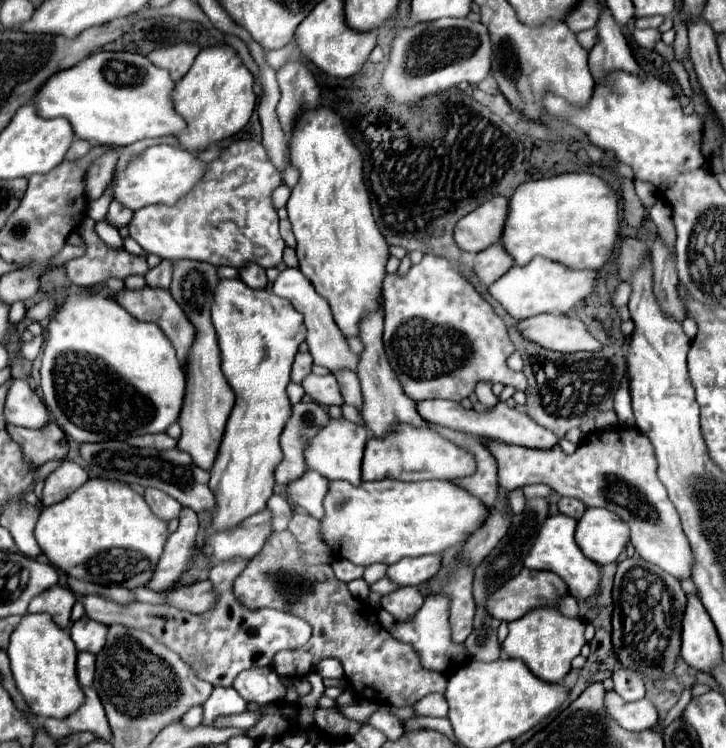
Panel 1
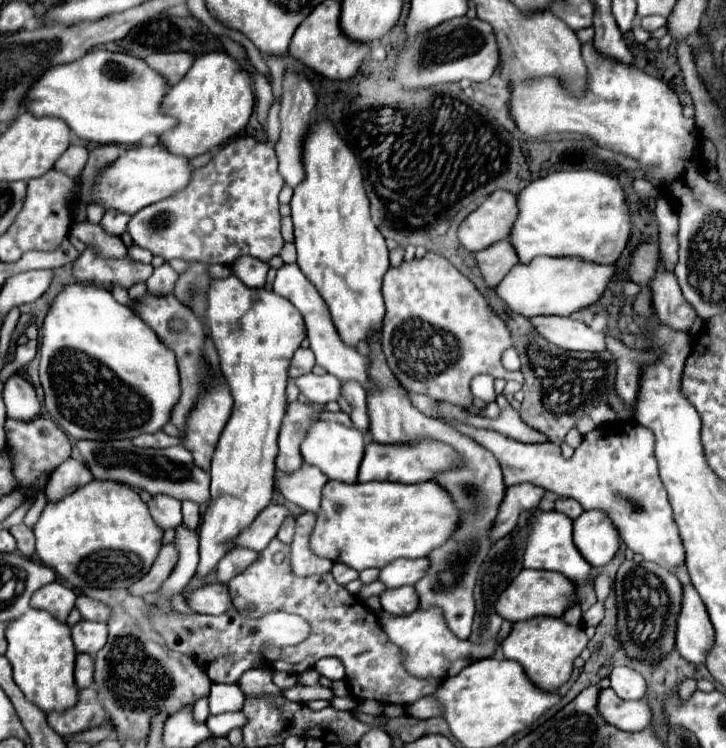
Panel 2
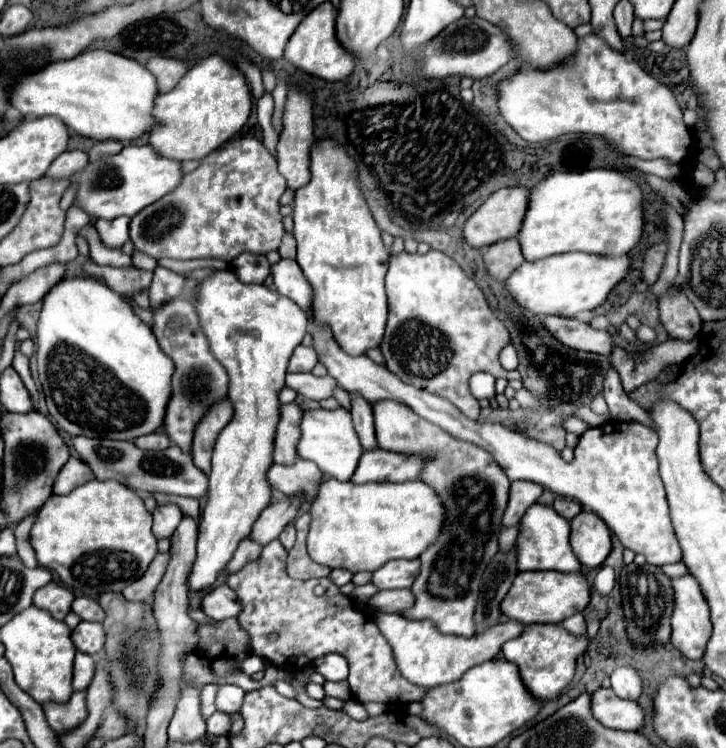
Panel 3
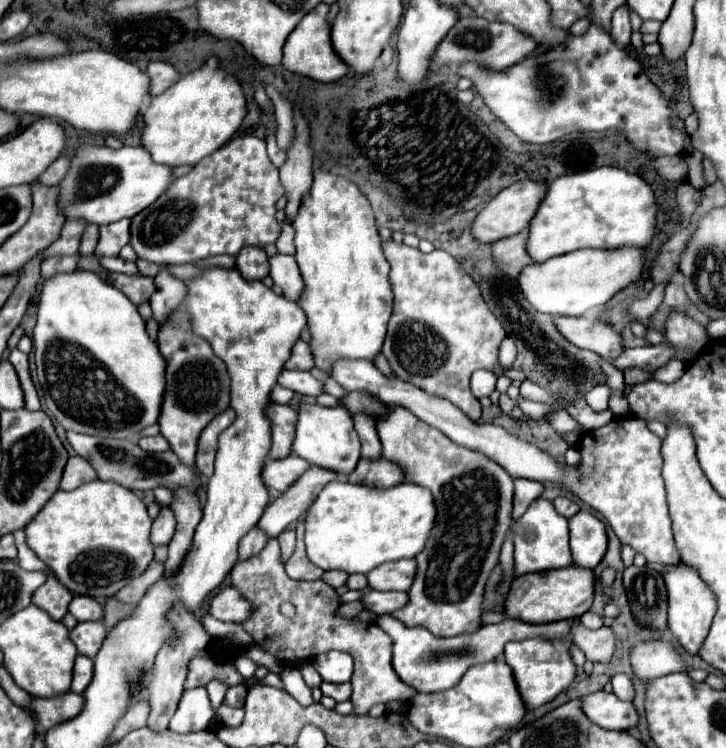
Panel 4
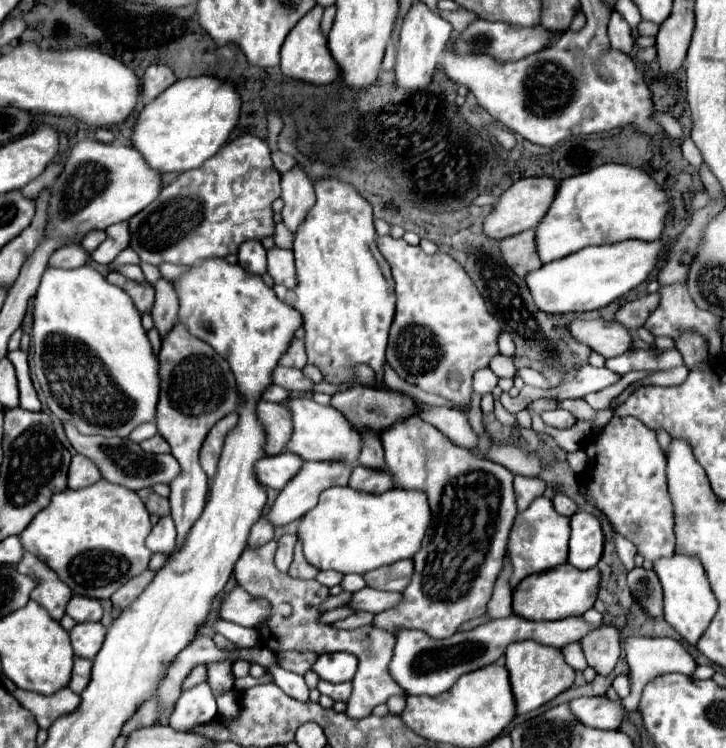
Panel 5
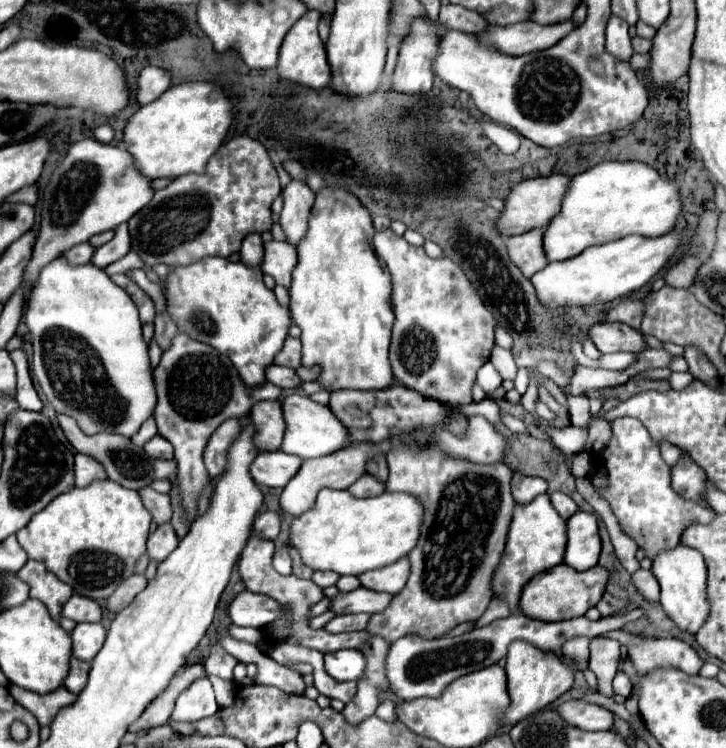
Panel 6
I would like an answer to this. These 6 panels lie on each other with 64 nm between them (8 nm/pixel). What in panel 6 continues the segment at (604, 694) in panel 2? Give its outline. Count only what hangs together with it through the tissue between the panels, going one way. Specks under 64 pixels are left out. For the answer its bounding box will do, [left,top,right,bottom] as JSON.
[556,700,614,732]

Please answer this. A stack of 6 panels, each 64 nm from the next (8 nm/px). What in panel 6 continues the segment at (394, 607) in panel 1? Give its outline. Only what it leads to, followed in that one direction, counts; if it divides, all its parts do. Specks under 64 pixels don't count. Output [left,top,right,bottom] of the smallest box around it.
[330,588,392,616]

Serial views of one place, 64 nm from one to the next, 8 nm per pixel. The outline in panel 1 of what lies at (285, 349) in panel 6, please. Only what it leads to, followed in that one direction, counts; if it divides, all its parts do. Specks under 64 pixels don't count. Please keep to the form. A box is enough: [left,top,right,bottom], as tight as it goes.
[292,352,312,382]

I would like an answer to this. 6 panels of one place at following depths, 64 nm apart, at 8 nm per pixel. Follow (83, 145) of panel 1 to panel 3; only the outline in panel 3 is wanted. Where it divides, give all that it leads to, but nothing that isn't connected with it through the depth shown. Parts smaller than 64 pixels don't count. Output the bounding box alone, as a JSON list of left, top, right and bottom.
[46,150,88,180]

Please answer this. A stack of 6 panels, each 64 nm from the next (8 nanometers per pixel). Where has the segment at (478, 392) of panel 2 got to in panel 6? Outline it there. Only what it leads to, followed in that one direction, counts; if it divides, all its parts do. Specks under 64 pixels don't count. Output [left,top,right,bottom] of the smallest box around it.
[476,362,502,394]

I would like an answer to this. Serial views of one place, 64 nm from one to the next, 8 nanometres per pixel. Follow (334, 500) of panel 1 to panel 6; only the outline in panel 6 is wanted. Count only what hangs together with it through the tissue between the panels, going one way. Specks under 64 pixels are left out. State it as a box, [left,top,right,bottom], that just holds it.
[290,488,420,574]

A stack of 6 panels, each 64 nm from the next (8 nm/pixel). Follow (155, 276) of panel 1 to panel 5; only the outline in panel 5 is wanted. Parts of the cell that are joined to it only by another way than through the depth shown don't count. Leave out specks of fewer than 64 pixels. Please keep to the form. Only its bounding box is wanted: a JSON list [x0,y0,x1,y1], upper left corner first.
[152,278,178,338]

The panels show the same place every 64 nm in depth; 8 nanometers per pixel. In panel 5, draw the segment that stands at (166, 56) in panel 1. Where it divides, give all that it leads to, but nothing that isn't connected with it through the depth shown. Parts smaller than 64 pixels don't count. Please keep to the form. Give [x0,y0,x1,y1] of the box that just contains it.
[142,64,176,100]

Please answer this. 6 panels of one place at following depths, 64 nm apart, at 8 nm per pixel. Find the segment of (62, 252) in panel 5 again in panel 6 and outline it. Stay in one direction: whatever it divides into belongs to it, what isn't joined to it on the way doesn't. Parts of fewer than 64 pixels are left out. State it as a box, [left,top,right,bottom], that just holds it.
[64,242,96,264]

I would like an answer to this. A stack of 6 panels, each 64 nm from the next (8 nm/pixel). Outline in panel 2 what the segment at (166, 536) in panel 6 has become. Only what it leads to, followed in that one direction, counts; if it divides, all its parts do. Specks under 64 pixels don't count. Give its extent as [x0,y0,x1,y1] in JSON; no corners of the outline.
[150,496,182,530]

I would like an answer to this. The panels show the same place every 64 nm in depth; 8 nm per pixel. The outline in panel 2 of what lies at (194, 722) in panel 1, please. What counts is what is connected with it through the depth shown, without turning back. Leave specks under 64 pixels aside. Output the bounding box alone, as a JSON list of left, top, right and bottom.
[194,696,210,722]

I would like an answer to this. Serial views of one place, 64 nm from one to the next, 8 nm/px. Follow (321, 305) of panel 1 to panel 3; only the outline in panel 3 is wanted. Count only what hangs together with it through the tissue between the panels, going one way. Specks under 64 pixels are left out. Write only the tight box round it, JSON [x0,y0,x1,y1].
[272,258,682,566]

